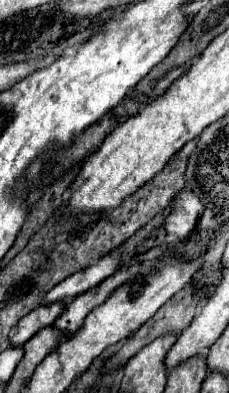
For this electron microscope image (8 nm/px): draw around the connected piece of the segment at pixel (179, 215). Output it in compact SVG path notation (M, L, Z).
M182 190L174 198L172 214L164 220L166 232L170 236L176 236L178 240L186 240L190 236L190 232L196 230L200 212L204 212L200 198L196 198L192 190Z

